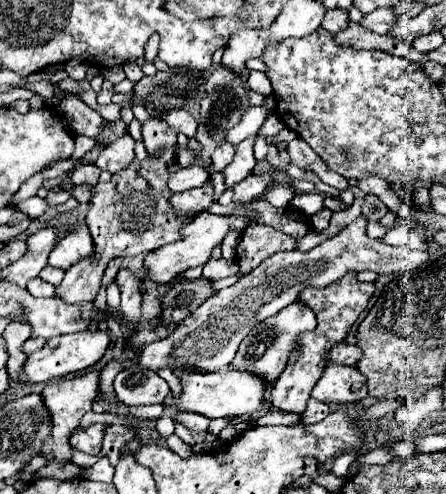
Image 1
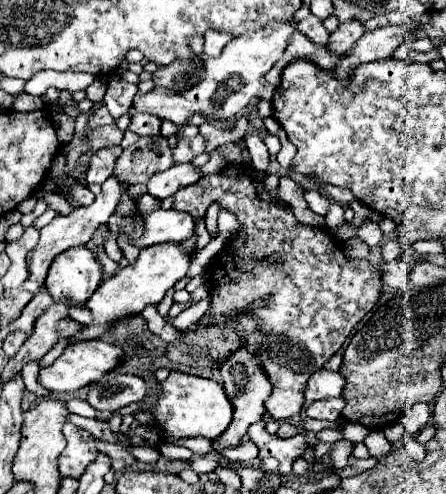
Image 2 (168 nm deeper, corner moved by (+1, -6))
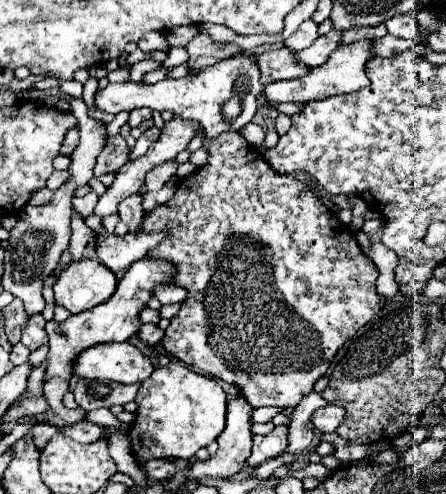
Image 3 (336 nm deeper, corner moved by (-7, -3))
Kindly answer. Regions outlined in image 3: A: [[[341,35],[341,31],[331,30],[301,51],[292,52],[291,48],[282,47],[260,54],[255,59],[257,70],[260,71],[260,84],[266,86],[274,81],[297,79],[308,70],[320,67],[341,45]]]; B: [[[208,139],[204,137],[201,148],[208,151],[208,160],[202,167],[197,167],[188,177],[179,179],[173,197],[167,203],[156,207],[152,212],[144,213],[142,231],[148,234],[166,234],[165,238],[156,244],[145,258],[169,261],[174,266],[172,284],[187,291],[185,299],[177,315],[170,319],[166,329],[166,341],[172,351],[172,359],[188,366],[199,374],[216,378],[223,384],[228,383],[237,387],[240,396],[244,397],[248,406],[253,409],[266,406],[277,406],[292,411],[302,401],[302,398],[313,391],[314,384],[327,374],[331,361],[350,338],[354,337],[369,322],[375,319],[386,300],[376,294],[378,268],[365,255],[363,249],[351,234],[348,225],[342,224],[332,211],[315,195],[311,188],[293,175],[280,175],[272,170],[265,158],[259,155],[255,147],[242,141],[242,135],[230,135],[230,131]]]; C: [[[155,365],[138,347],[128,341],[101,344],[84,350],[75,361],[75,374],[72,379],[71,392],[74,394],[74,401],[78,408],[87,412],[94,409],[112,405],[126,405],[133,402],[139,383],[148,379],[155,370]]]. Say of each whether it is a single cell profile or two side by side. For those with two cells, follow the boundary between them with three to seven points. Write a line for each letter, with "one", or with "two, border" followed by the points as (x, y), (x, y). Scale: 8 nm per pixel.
A: two, border (295, 52), (292, 55), (293, 59), (298, 64), (304, 65), (309, 69)
B: one
C: two, border (74, 378), (107, 379), (122, 383), (135, 381), (138, 384)

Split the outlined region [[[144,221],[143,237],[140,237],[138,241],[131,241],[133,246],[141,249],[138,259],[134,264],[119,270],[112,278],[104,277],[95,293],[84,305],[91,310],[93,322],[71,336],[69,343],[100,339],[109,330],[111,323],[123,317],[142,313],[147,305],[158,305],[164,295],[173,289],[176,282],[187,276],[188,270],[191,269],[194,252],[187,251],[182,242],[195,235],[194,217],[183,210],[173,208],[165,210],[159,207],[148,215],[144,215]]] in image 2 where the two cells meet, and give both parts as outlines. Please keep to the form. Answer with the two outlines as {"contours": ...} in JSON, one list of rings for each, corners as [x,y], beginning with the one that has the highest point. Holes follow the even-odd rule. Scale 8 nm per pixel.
{"contours":[[[[156,208],[144,215],[145,230],[138,241],[131,241],[140,249],[163,242],[183,242],[194,233],[195,219],[188,212],[170,208]]],[[[163,242],[142,248],[134,264],[122,268],[112,278],[104,277],[97,286],[95,293],[84,305],[91,310],[94,320],[91,325],[84,326],[77,334],[71,336],[69,343],[100,339],[109,330],[111,323],[123,317],[142,313],[147,305],[158,305],[176,282],[187,276],[193,255],[194,252],[187,251],[182,242]]]]}

